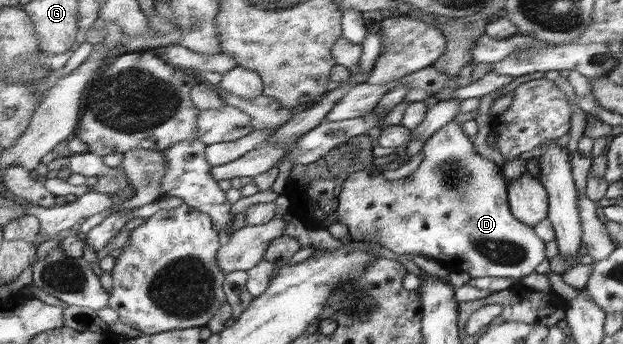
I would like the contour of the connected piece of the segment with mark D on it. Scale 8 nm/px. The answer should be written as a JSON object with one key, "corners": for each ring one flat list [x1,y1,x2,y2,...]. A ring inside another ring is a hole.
{"corners":[[449,121,425,141,420,153,423,159,419,167,409,177,397,181,388,181,381,171,373,176,363,170,353,173,343,185,337,209,321,227,345,223,348,233,357,240,376,241,399,256,427,256,446,266,449,272,467,273,471,278,514,277,520,280,533,274,537,266,547,260,546,241,529,224,518,220,507,205,507,181,501,175,501,169,475,151,473,141,461,129,461,123]]}

